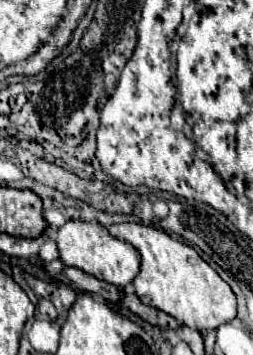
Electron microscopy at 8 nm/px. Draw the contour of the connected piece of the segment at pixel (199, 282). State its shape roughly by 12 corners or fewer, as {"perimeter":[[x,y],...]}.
{"perimeter":[[141,223],[109,233],[141,255],[143,303],[197,331],[237,315],[193,247]]}

